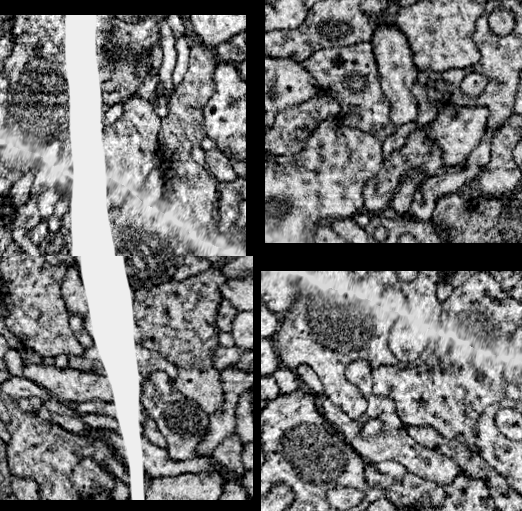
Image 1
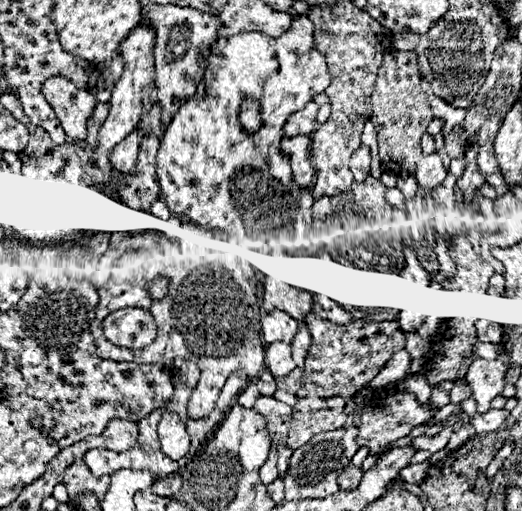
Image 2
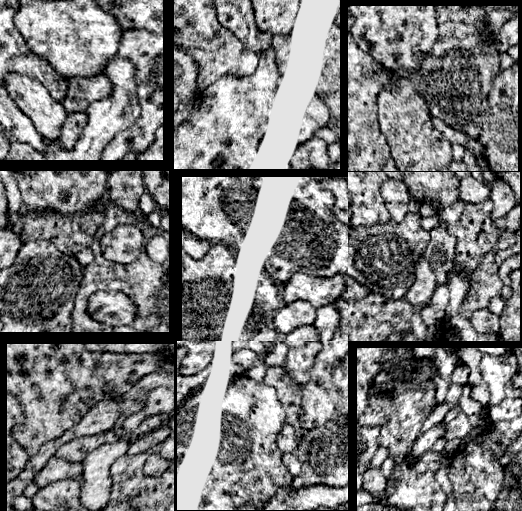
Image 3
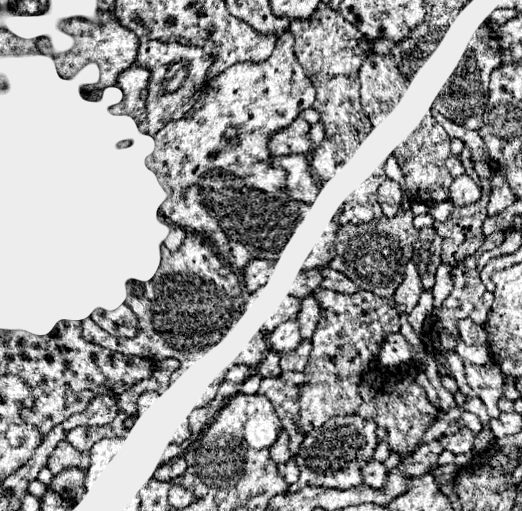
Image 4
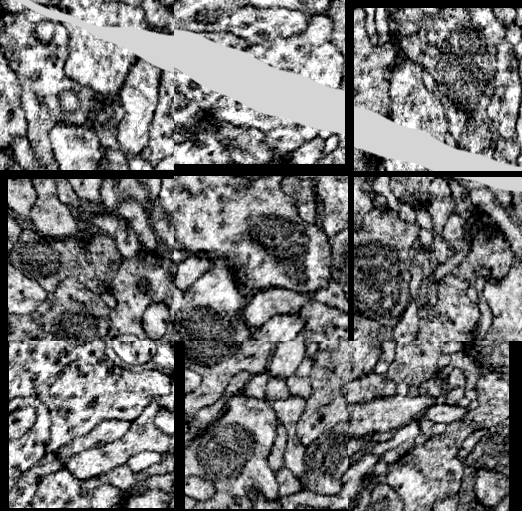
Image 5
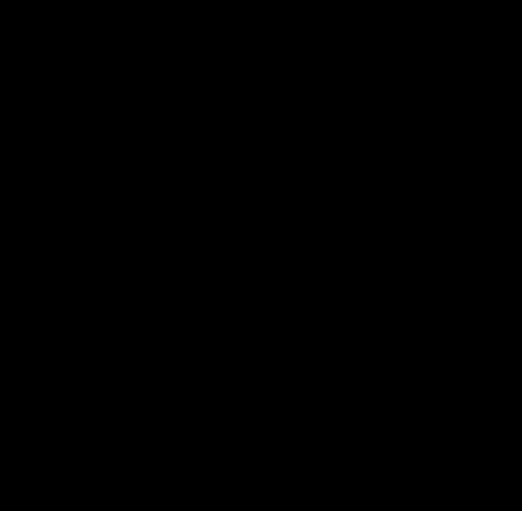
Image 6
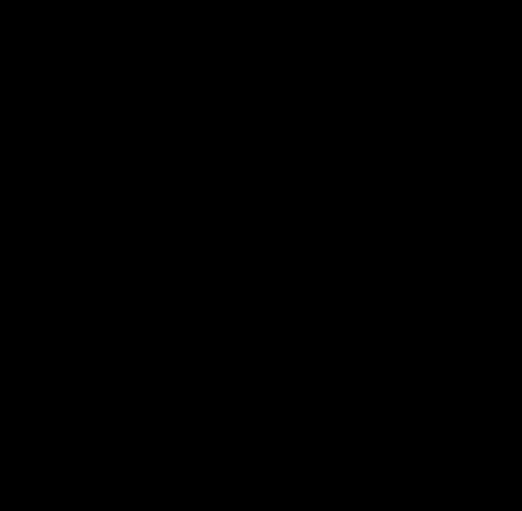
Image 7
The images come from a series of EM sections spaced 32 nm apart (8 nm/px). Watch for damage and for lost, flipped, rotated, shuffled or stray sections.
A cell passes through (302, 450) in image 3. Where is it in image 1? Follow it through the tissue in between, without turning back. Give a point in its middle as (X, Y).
(176, 417)

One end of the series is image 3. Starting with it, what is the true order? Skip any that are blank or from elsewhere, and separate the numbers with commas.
3, 4, 2, 5, 1

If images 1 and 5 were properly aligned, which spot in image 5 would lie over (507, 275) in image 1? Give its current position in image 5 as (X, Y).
(49, 280)

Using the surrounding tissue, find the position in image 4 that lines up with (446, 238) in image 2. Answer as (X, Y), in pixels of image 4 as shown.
(452, 258)

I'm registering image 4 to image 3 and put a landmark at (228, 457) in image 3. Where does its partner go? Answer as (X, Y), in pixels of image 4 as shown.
(220, 483)

